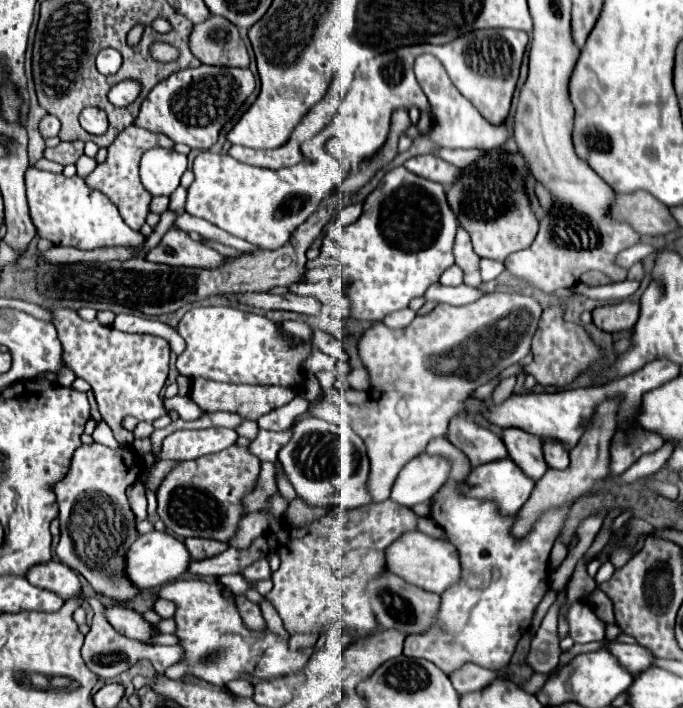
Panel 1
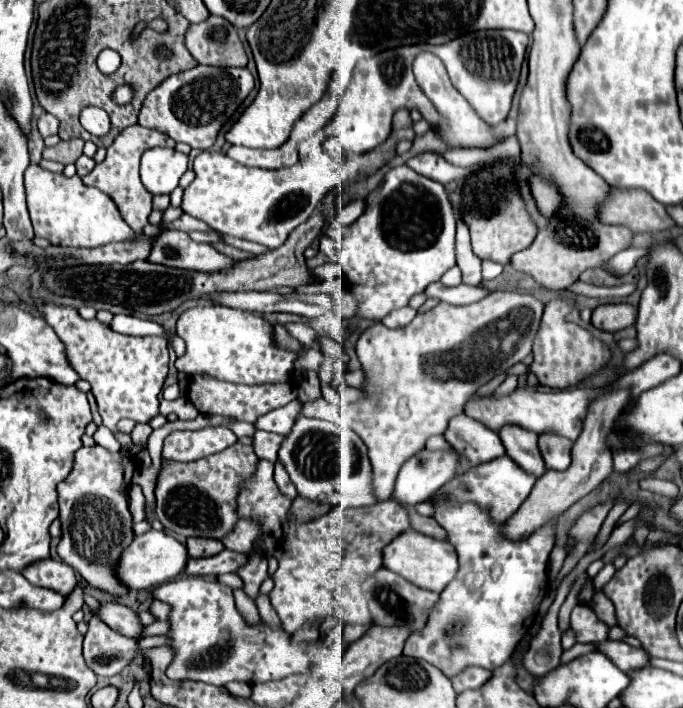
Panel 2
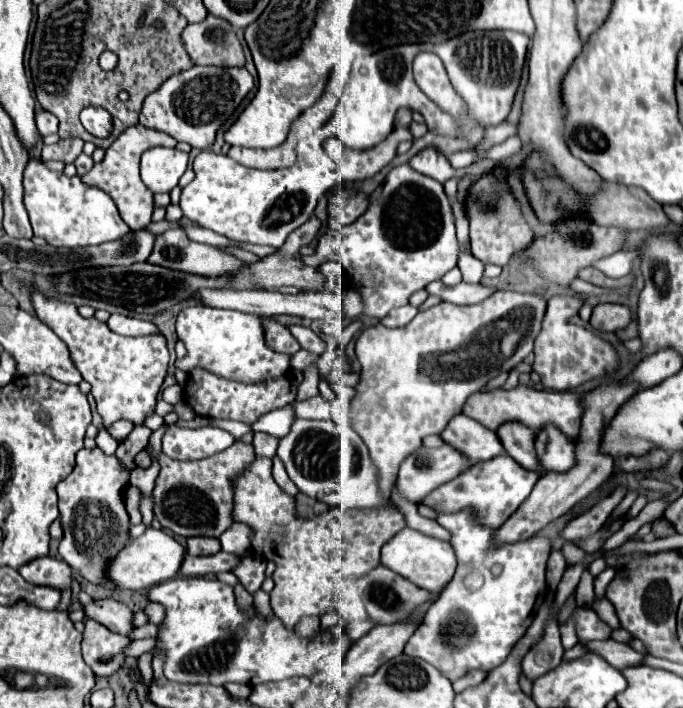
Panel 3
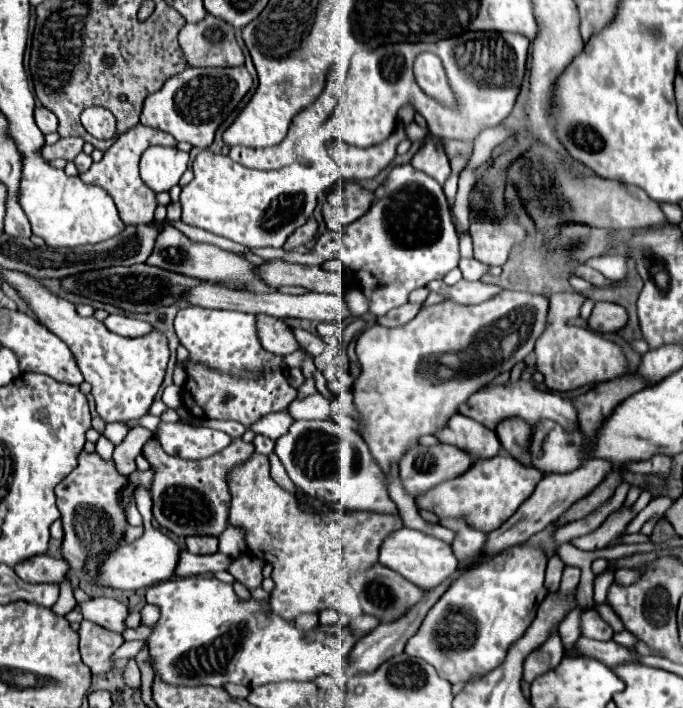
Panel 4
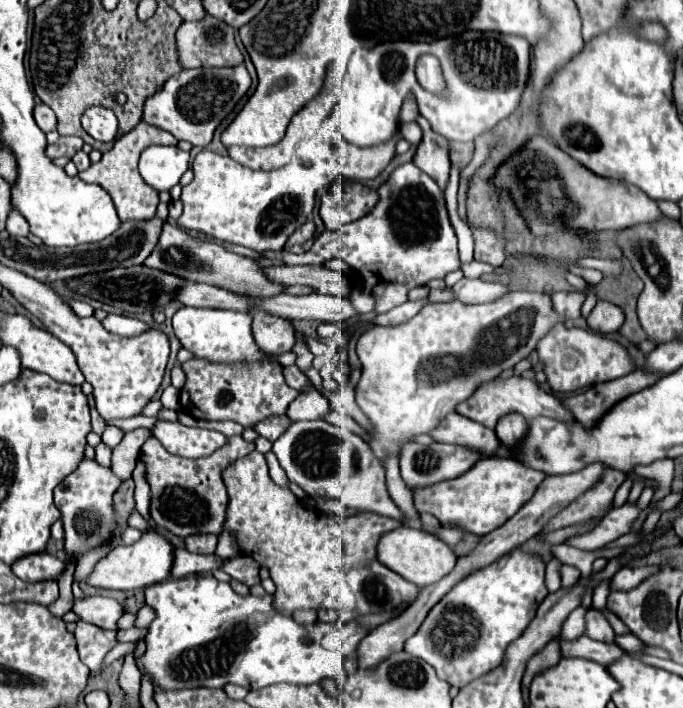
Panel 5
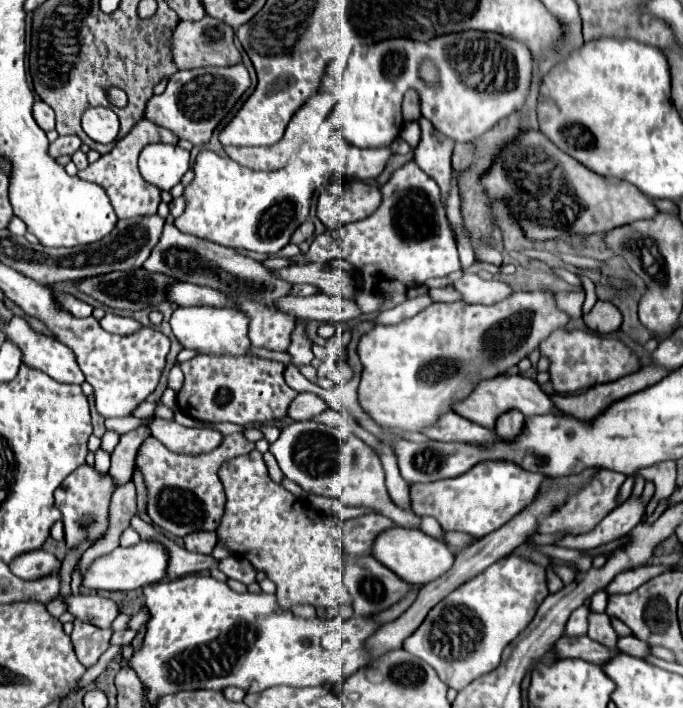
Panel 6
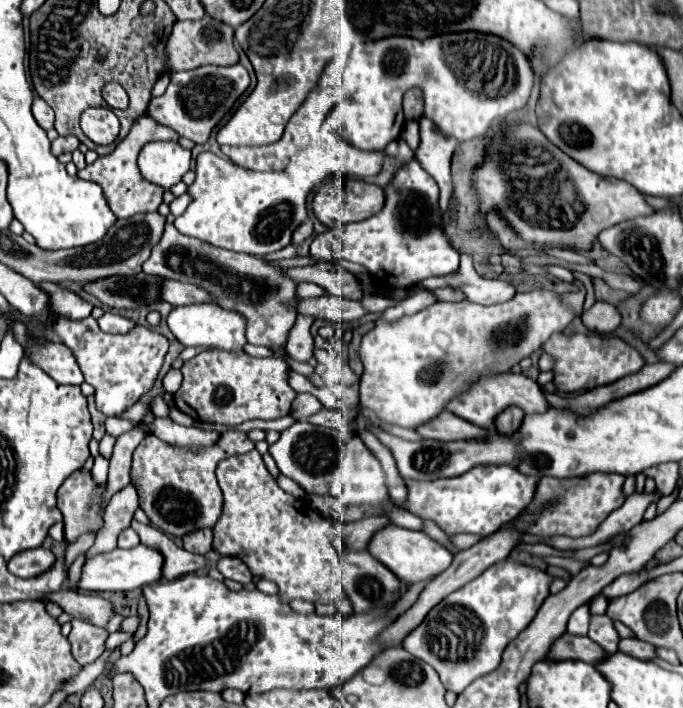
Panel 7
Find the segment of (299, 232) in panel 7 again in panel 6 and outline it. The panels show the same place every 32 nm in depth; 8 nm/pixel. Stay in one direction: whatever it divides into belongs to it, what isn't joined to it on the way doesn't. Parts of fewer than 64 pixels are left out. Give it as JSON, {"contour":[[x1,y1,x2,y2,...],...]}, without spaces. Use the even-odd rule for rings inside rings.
{"contour":[[306,220,300,228,296,228,296,232,292,234,292,240,290,240,290,242,294,242,294,244,304,242,304,240,312,238,312,234,314,234,314,224,312,224,310,220]]}

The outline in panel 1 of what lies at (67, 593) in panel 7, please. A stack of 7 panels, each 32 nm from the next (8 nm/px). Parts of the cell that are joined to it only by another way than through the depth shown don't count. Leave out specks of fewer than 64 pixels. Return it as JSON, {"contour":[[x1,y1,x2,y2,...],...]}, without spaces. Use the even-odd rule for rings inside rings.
{"contour":[[108,606,106,618,120,634,140,640,140,642,146,642,148,638,154,638,160,634,156,630,156,626,150,624,142,614,138,614,132,608,126,608,126,606]]}

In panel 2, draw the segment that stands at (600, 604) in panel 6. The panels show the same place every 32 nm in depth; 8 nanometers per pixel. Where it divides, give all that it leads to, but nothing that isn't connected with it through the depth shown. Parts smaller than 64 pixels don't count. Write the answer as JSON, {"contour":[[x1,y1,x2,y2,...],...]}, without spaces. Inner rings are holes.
{"contour":[[604,564,604,568,594,578,594,590,602,590,602,584,606,584,614,576,614,572,616,572,616,568,612,564]]}

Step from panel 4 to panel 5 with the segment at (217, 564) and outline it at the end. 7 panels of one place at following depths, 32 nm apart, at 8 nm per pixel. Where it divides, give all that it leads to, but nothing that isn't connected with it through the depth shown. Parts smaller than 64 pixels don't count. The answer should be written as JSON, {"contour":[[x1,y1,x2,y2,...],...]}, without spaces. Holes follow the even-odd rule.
{"contour":[[176,548,174,554,174,566,172,566,172,578,184,578,190,574,200,574,200,572,214,572,224,566,224,558,210,554,192,554,186,548]]}

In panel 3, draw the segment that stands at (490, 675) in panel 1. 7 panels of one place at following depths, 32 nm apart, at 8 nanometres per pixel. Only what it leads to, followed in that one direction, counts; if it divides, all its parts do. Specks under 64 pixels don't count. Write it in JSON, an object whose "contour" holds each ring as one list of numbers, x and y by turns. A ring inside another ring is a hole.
{"contour":[[480,670,466,672,460,680,454,680,454,692,462,692,462,690,466,690,470,686,478,686,486,676,488,676,488,672,480,672]]}

